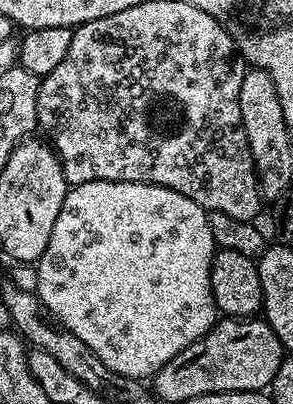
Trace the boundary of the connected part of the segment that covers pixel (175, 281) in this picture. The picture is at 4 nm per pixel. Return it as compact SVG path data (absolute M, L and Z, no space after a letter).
M94 180L68 187L67 197L63 199L61 214L57 214L57 222L53 222L53 234L49 234L49 246L45 246L45 254L35 264L37 270L37 290L35 295L45 302L45 306L60 320L109 370L113 370L122 376L128 376L131 380L140 382L154 377L155 373L165 366L181 350L185 350L193 342L197 342L215 327L217 309L213 290L211 289L211 263L217 251L217 245L213 238L213 230L209 226L208 211L193 198L185 198L185 194L177 194L177 190L169 190L165 186L156 184L138 184L137 182L121 182L120 180Z

